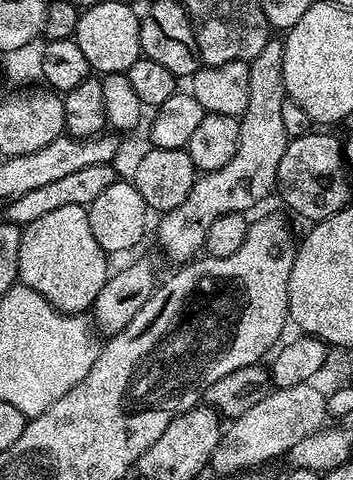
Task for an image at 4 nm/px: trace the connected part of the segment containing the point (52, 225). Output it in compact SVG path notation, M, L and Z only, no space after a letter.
M61 205L50 213L42 213L38 221L30 221L20 232L18 279L34 293L42 293L57 311L84 313L102 293L110 274L109 256L94 241L88 208L82 205Z

